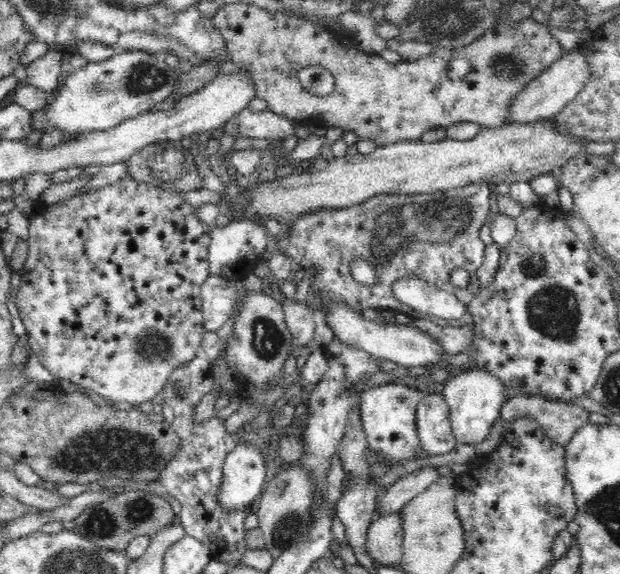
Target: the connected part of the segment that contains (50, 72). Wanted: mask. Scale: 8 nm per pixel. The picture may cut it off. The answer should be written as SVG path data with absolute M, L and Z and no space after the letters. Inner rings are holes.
M48 50L39 59L26 66L25 83L51 93L59 84L67 52Z

